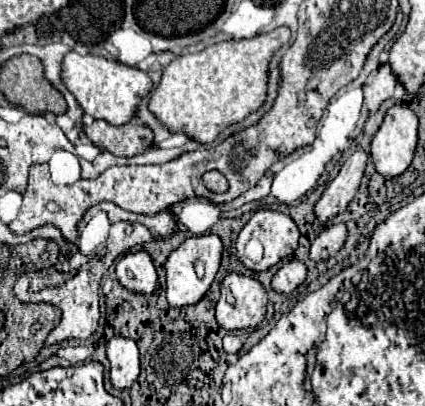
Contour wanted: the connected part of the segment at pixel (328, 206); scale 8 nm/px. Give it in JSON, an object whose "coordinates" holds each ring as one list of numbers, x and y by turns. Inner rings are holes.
{"coordinates":[[355,151,339,169,339,173,335,175,333,181,329,181,329,185,325,187,323,195,319,197,317,205,315,205,315,215,317,219,333,219,337,213,345,211,345,207,349,205,349,201,355,197,363,171,365,171,365,163,367,163,367,155,363,151]]}

